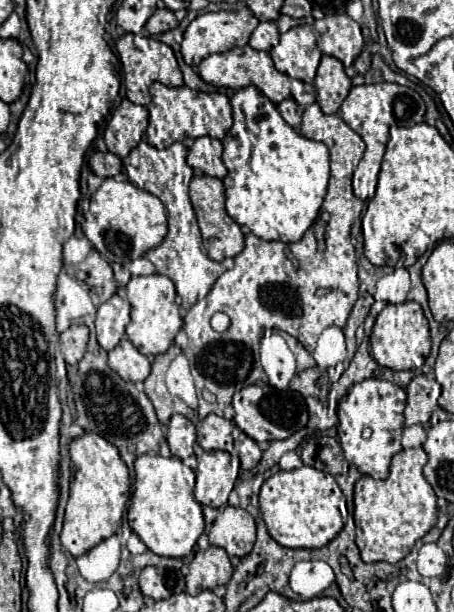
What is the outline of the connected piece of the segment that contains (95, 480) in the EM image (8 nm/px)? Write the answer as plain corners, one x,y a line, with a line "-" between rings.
85,432
69,444
71,456
71,488
65,508
65,520
61,530
61,546
73,556
85,554
101,540
115,534
121,526
121,518
131,494
129,470
119,456
119,450
95,432

